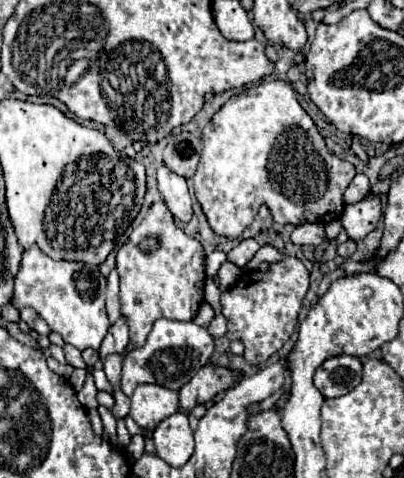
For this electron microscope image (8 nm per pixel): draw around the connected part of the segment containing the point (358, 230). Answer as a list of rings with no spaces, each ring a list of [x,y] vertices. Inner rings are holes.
[[[367,197],[355,205],[347,205],[339,221],[343,223],[343,229],[349,235],[349,239],[359,241],[377,227],[381,213],[381,201],[375,197]]]

